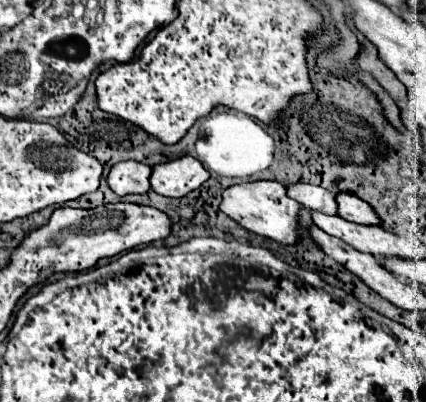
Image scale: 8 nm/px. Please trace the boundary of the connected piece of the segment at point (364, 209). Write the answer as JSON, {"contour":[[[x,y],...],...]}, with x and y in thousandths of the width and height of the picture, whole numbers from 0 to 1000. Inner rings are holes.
{"contour":[[[822,478],[789,483],[789,507],[793,507],[793,537],[808,547],[822,547],[836,557],[892,557],[878,522],[854,498],[845,498]]]}

